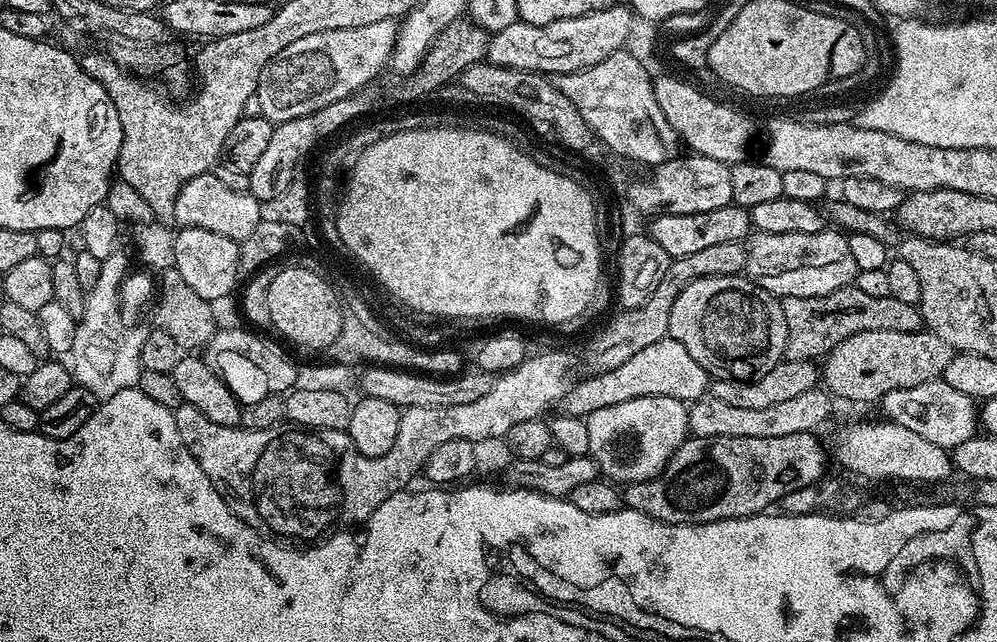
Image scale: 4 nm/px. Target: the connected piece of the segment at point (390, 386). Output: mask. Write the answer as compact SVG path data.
M368 366L364 370L359 391L365 396L386 398L386 402L395 404L401 410L414 406L466 406L469 402L482 398L482 394L487 394L496 381L493 373L479 370L464 370L459 375L447 378L385 366Z

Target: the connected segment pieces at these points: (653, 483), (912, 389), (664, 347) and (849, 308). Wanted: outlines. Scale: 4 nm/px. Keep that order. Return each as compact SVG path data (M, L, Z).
M803 432L802 434L786 434L786 438L698 438L692 436L684 441L682 446L678 446L678 450L670 458L670 462L665 466L661 472L654 478L650 478L646 482L638 482L637 484L627 485L622 492L623 507L630 510L638 510L642 514L646 514L655 520L661 520L667 524L705 524L706 522L714 522L715 520L737 520L743 516L759 516L767 513L768 508L775 505L783 496L790 494L794 490L798 490L802 486L810 486L825 479L826 472L824 467L827 466L828 460L830 464L830 456L822 445L816 441L817 437L810 432Z
M943 378L922 382L918 386L910 386L902 390L890 390L882 401L882 407L889 421L914 430L929 442L951 450L962 446L970 437L978 432L978 404L966 394L954 390Z
M665 338L652 343L651 346L645 346L638 350L630 362L622 362L622 366L614 366L614 370L605 372L596 372L588 374L585 380L580 379L568 391L567 396L562 401L562 408L567 415L587 417L594 414L594 410L603 410L605 406L618 406L618 402L630 402L630 398L678 398L685 402L695 402L705 399L706 393L710 388L710 377L706 369L698 366L694 358L690 358L690 350L682 346L682 342L671 338Z
M854 286L839 288L825 296L814 298L794 298L786 296L780 300L782 318L786 318L789 360L819 361L827 356L838 342L846 342L859 332L866 330L898 330L899 332L919 332L922 328L920 310L917 305L898 302L898 298L873 298Z

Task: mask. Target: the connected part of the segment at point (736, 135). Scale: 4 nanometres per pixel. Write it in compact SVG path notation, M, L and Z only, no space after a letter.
M656 76L654 94L666 122L680 135L683 147L695 155L714 158L726 165L740 164L749 159L748 143L752 140L752 120L744 112L719 104L712 96L699 92L692 84L679 80L676 76Z

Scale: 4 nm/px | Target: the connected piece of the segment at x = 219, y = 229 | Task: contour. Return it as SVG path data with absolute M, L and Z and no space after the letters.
M210 171L198 178L190 178L190 182L186 182L186 186L182 186L182 190L174 202L174 220L175 223L178 222L177 225L180 228L214 230L214 234L222 234L226 238L239 242L250 238L250 234L254 234L254 226L260 224L260 206L261 201L255 200L251 192L230 190L230 186L226 186L226 182L222 182L222 178L218 178L215 171Z

